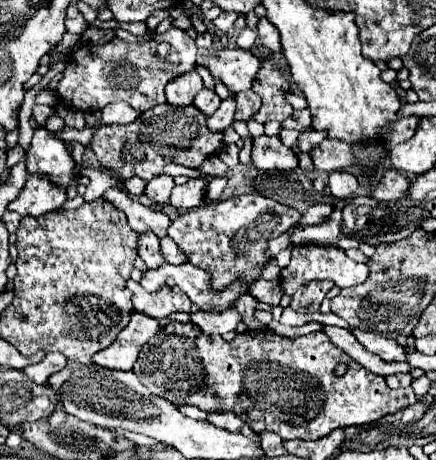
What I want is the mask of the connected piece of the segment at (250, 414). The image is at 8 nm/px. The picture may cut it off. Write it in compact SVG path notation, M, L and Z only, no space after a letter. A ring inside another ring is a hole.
M175 321L159 331L153 339L149 339L149 343L141 349L141 355L135 363L135 375L151 393L171 401L173 405L195 405L205 413L235 411L243 421L265 423L265 429L277 433L283 441L321 439L333 429L373 423L417 401L411 387L395 391L389 389L381 375L375 375L363 369L359 363L351 361L349 355L343 349L335 347L323 331L287 339L283 335L277 335L275 331L261 329L245 331L233 341L225 341L221 335L205 335L193 323ZM339 363L347 363L349 367L343 377L337 377L333 371L333 367L337 367Z

